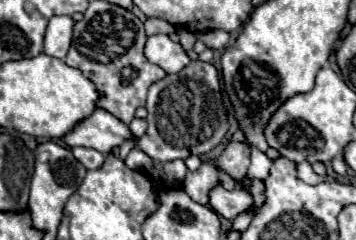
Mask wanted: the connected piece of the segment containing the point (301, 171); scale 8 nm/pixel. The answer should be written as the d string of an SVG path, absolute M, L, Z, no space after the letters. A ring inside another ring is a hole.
M308 162L296 164L296 174L298 174L298 178L300 178L302 182L306 182L306 184L318 184L318 182L322 180L322 176L318 176L318 174L312 172L312 166L310 166Z

